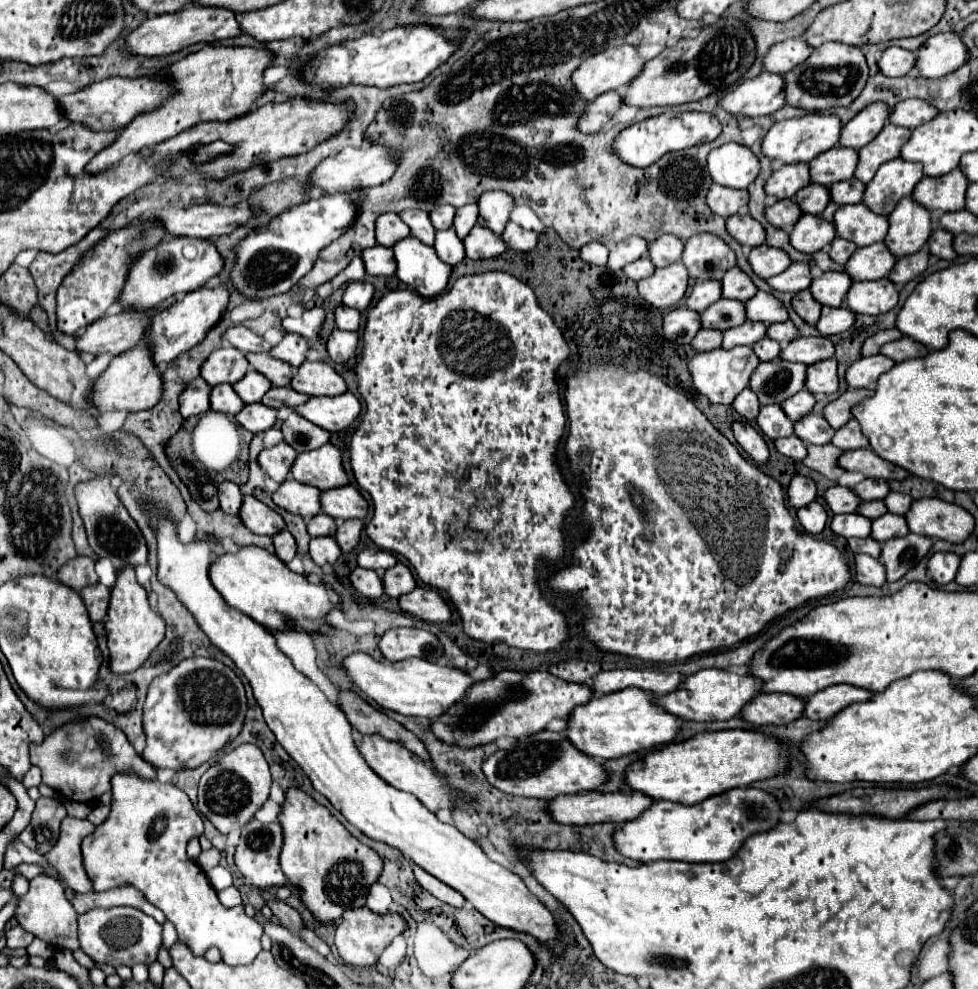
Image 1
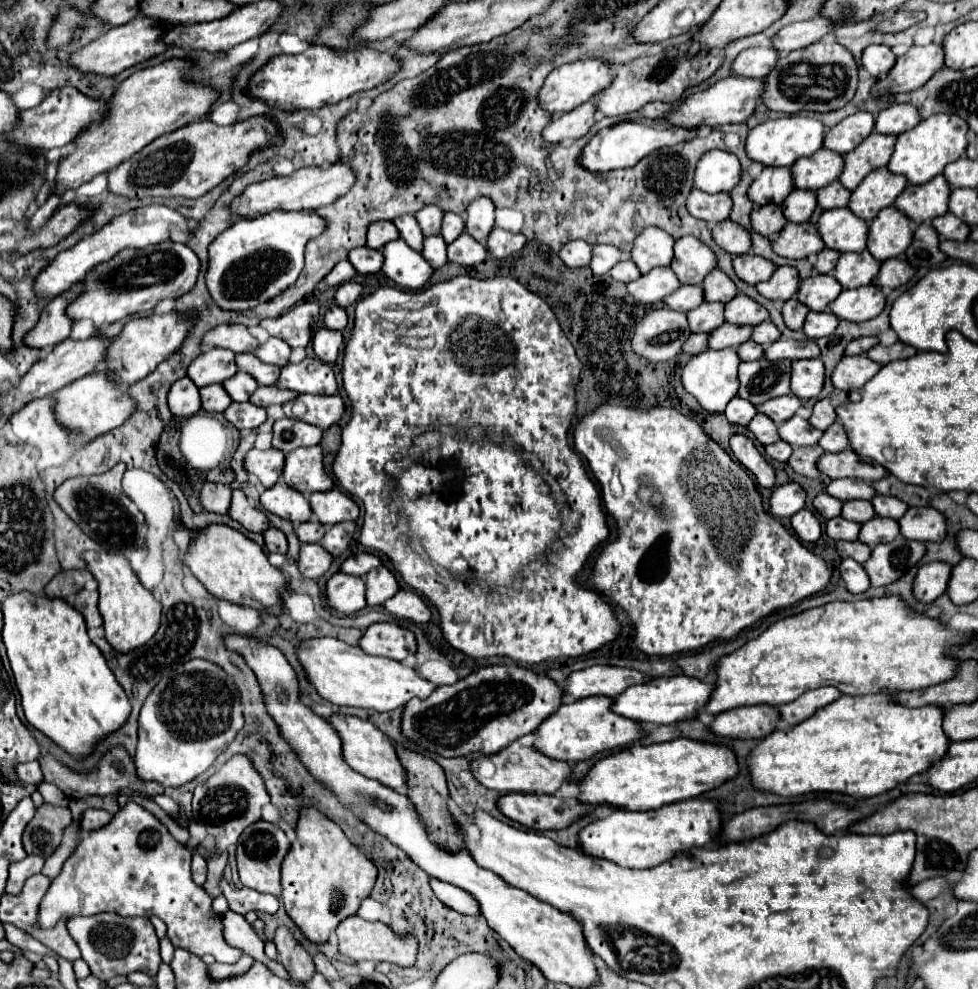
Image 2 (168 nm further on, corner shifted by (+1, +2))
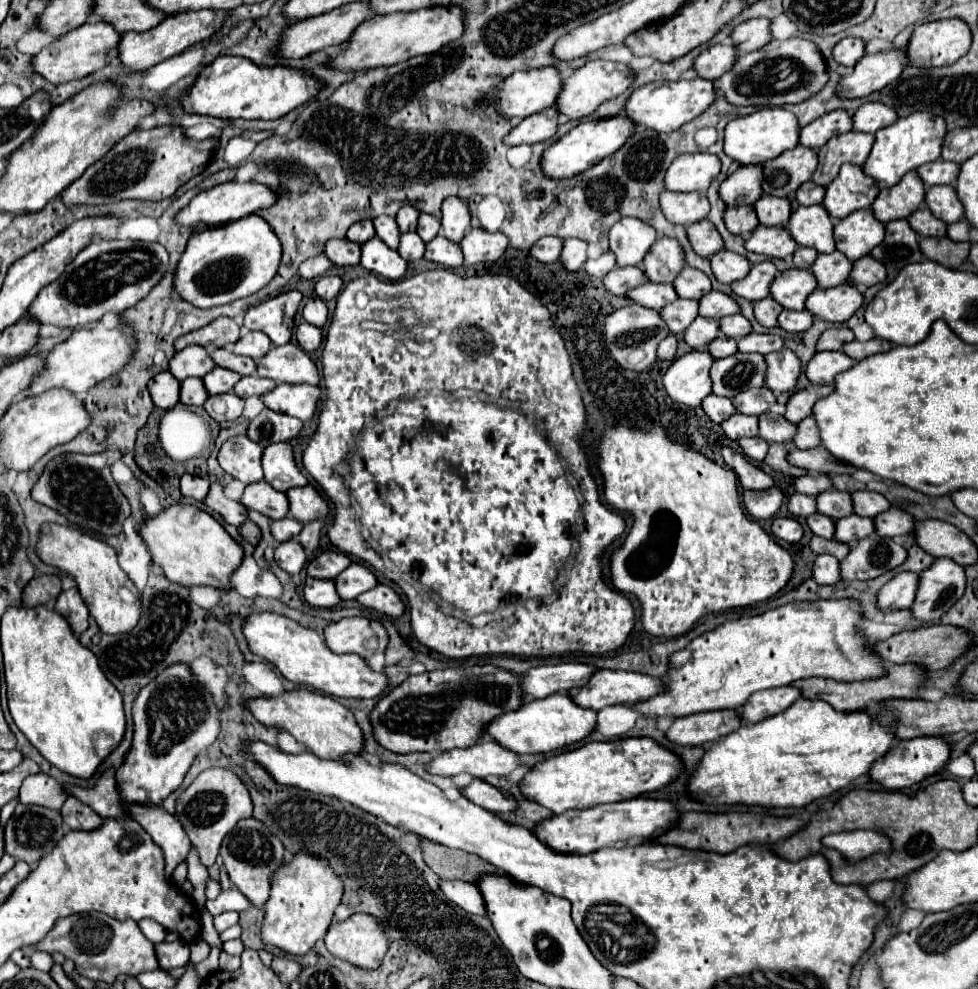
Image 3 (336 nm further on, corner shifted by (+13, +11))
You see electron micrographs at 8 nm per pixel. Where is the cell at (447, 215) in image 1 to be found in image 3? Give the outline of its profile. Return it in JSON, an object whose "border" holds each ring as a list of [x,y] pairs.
{"border":[[[410,204],[402,206],[402,208],[398,210],[398,214],[396,214],[396,224],[398,224],[398,230],[400,230],[400,232],[412,232],[412,230],[416,230],[418,212],[416,212]]]}

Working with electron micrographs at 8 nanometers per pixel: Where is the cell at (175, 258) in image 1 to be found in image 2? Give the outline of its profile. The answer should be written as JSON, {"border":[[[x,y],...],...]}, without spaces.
{"border":[[[156,243],[144,249],[124,249],[110,261],[96,265],[86,277],[84,293],[68,307],[72,321],[92,319],[94,325],[106,327],[134,313],[150,313],[162,299],[178,299],[196,285],[200,273],[198,255],[184,243]]]}

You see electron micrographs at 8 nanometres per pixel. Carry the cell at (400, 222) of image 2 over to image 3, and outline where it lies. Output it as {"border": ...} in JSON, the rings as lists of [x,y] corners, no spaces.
{"border":[[[378,216],[372,220],[374,224],[374,230],[376,230],[376,236],[392,250],[398,248],[398,240],[400,240],[400,230],[396,228],[396,222],[394,218],[390,216]]]}

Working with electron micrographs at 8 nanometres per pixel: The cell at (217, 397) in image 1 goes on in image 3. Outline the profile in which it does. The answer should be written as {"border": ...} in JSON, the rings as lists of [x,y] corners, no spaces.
{"border":[[[192,378],[192,380],[180,382],[180,402],[184,406],[194,406],[194,408],[202,406],[206,402],[206,398],[208,398],[208,392],[204,390],[202,380]]]}

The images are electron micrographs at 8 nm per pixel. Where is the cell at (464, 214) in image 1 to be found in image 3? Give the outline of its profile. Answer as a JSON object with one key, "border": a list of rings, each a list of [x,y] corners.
{"border":[[[420,214],[416,234],[418,234],[424,242],[430,242],[432,238],[436,238],[436,236],[440,234],[440,220],[436,220],[436,218],[430,216],[430,214]]]}

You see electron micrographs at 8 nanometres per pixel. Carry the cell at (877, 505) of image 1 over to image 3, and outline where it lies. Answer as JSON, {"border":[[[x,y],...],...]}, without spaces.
{"border":[[[824,490],[816,496],[816,508],[820,514],[830,516],[832,520],[840,520],[852,514],[852,498],[848,492],[838,490]]]}

